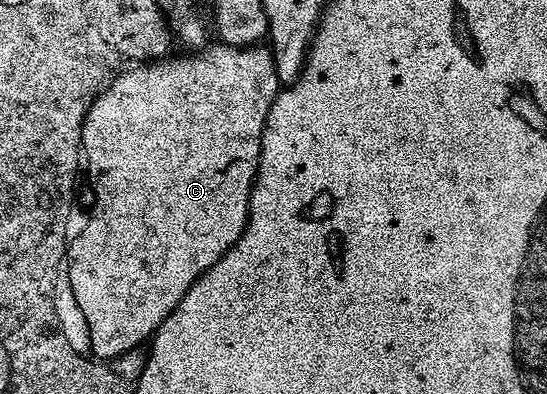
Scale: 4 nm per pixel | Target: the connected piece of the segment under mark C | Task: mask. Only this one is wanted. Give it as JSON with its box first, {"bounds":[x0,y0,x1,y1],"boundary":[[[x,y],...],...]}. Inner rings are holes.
{"bounds":[67,41,279,361],"boundary":[[[213,41],[192,53],[185,54],[189,55],[181,55],[178,59],[169,57],[149,61],[146,62],[146,67],[122,70],[89,106],[91,117],[85,120],[81,130],[83,159],[86,165],[89,165],[89,179],[93,182],[93,195],[97,200],[93,203],[93,212],[90,213],[85,228],[80,235],[74,239],[72,236],[68,242],[67,271],[73,297],[89,329],[91,347],[97,354],[94,356],[103,361],[117,358],[127,351],[138,350],[144,339],[145,342],[152,340],[159,325],[163,325],[163,321],[167,321],[167,317],[176,309],[179,301],[183,301],[187,289],[191,289],[191,285],[204,271],[211,269],[215,261],[222,259],[233,248],[235,241],[239,241],[243,229],[249,223],[249,198],[257,176],[257,166],[261,160],[263,129],[267,113],[279,90],[274,52],[265,45],[230,47],[220,41]]]}

